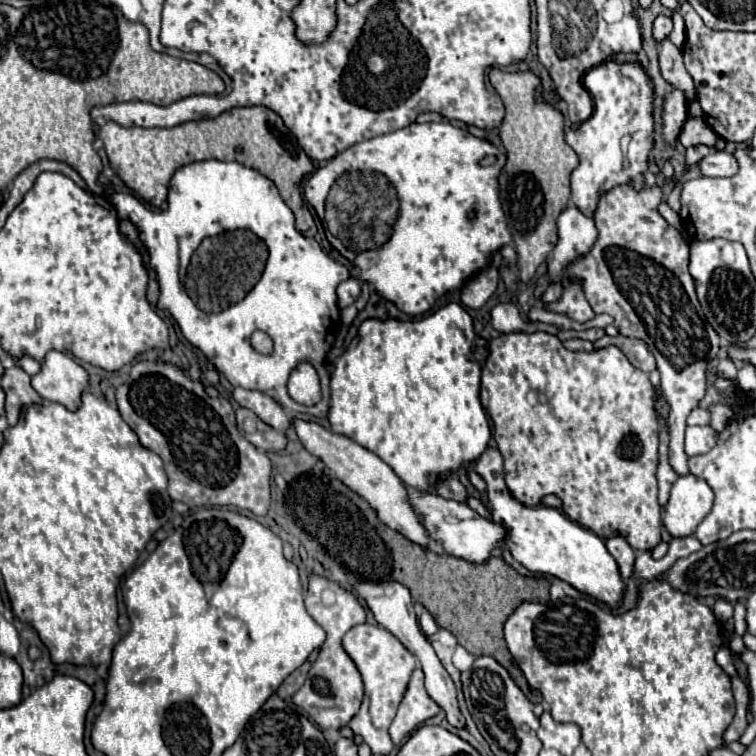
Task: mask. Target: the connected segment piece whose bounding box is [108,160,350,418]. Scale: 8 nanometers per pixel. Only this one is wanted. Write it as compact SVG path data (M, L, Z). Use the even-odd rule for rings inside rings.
M202 160L186 164L176 170L168 190L168 208L178 220L178 226L174 226L168 210L148 214L148 210L144 210L132 194L112 190L108 192L108 196L116 206L120 218L130 218L138 226L140 238L150 252L150 266L158 274L158 306L174 316L184 338L200 348L202 354L218 368L218 372L228 378L232 386L262 390L264 394L270 394L278 404L282 404L282 408L288 412L306 412L316 418L326 418L330 410L330 376L324 368L324 360L340 328L336 286L350 278L350 272L344 264L332 260L314 238L304 238L296 230L294 214L280 198L274 182L258 170L248 168L240 162ZM238 228L248 228L266 242L266 270L260 282L248 292L242 302L230 306L220 314L206 314L194 302L190 302L188 294L180 288L180 280L184 280L186 276L192 252L206 236L216 236L224 230ZM254 330L262 330L272 338L272 354L254 352L254 348L250 346L250 334ZM302 362L312 364L320 376L322 400L314 406L294 402L286 390L290 372Z

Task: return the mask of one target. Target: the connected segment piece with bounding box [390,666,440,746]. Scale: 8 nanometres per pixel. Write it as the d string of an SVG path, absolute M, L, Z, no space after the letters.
M418 666L412 672L412 678L408 682L406 694L398 706L396 718L392 720L390 726L390 738L394 744L402 744L402 740L414 730L418 728L424 720L436 716L440 712L440 706L430 698L430 694L424 688L424 674L422 668Z

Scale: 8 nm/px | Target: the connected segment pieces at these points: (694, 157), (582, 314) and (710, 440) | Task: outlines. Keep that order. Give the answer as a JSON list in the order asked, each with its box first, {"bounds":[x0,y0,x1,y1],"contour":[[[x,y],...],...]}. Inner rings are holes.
[{"bounds":[686,144,710,166],"contour":[[[700,144],[700,146],[690,146],[686,148],[686,162],[692,166],[692,164],[698,164],[700,158],[704,158],[706,154],[710,154],[710,148]]]},{"bounds":[546,282,594,320],"contour":[[[564,282],[564,294],[558,302],[554,304],[548,304],[546,306],[548,310],[554,310],[554,312],[560,312],[560,314],[566,314],[570,316],[572,320],[590,320],[594,318],[594,312],[588,304],[588,300],[584,298],[584,292],[580,288],[580,284],[568,284]]]},{"bounds":[686,426,716,456],"contour":[[[688,426],[686,428],[686,454],[696,456],[696,454],[706,454],[716,444],[716,430],[710,426]]]}]

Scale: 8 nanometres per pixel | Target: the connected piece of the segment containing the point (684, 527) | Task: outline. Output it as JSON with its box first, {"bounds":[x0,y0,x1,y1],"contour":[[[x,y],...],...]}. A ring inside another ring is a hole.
{"bounds":[662,474,714,538],"contour":[[[694,474],[678,476],[662,514],[666,530],[674,538],[694,534],[696,526],[712,510],[712,504],[714,504],[714,492],[710,490],[706,480],[694,478]]]}

